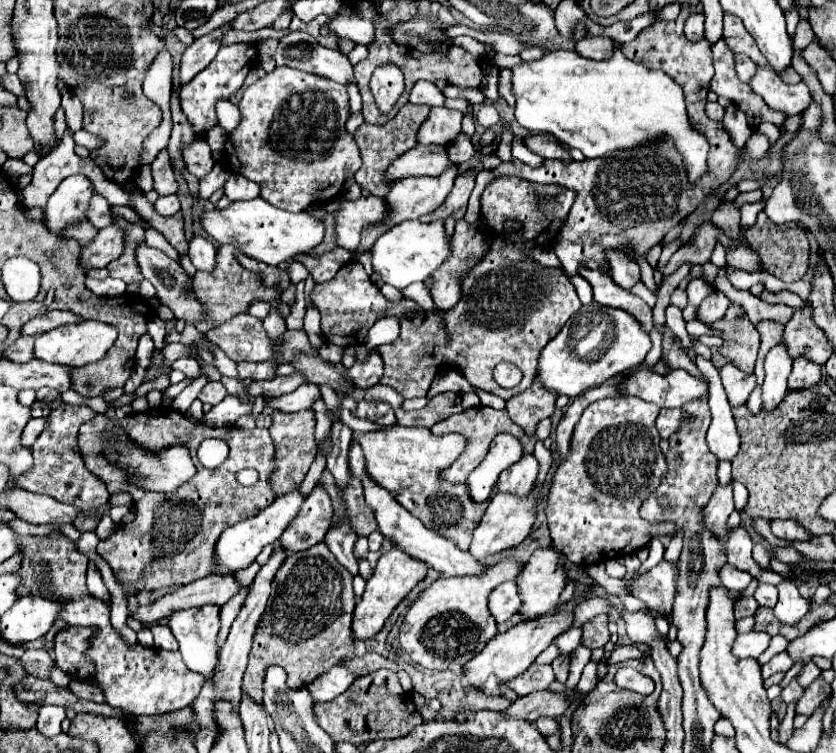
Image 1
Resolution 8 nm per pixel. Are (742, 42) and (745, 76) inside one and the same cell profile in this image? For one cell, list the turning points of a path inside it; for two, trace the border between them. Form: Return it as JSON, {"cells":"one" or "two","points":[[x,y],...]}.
{"cells":"two","points":[[734,54],[747,55],[748,57],[750,57],[750,59],[753,59],[753,61],[755,61],[760,66],[760,68]]}

